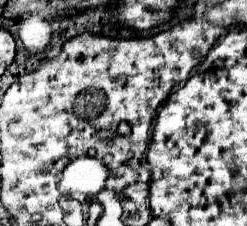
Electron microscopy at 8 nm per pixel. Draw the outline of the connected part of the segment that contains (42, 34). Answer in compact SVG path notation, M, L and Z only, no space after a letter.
M30 16L20 24L20 40L30 54L40 54L52 40L52 28L44 18Z

